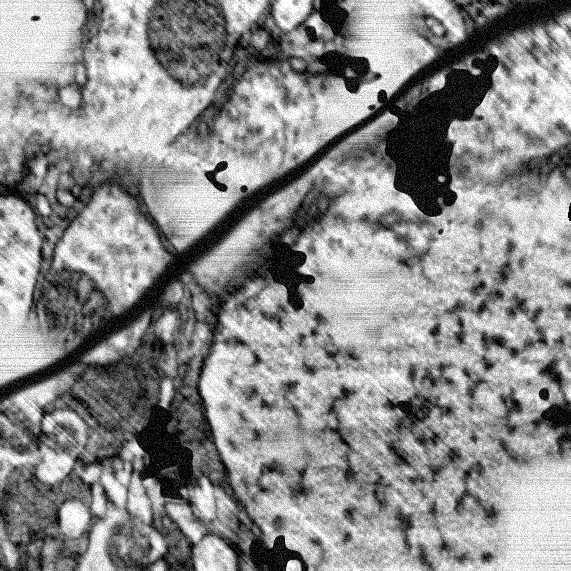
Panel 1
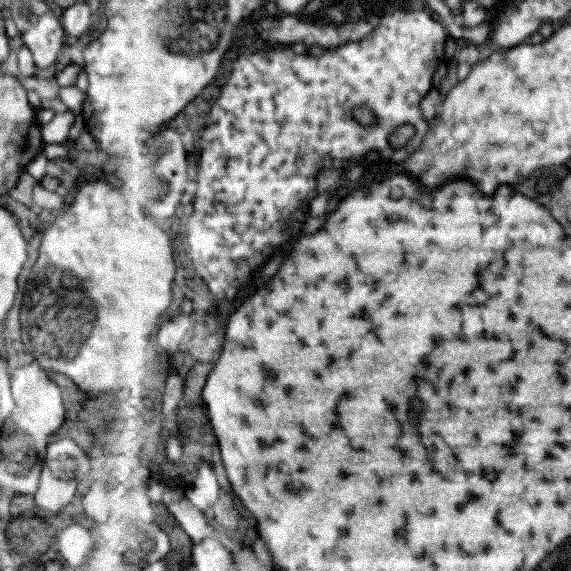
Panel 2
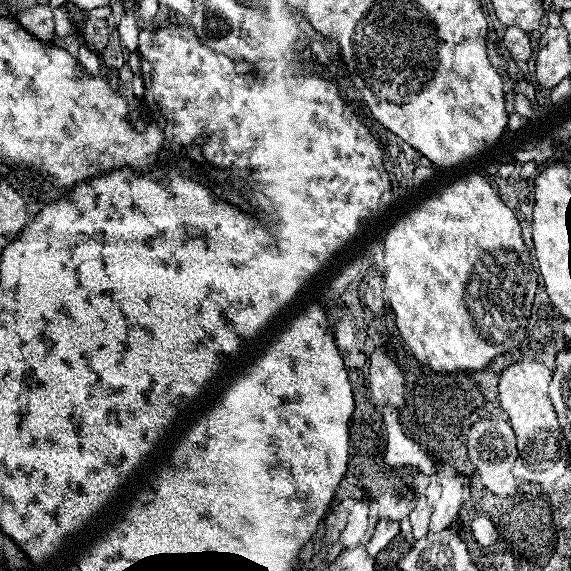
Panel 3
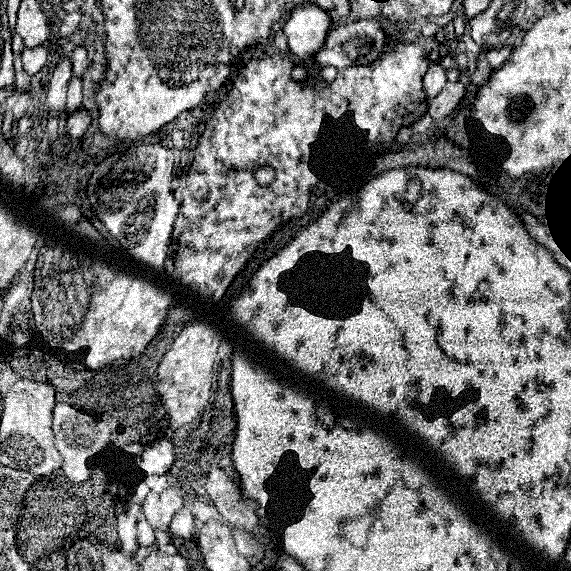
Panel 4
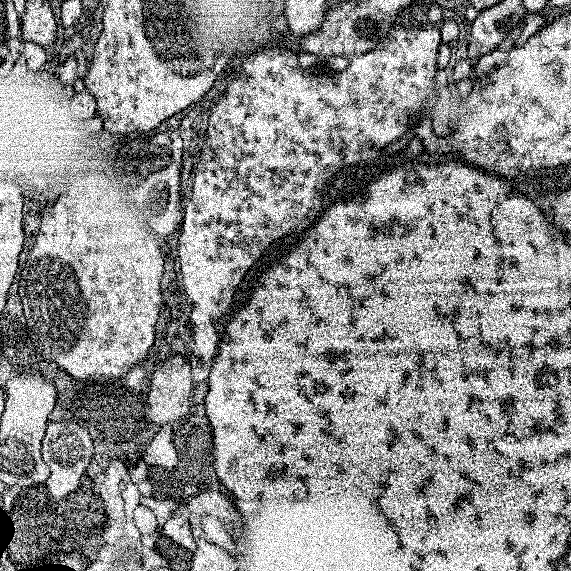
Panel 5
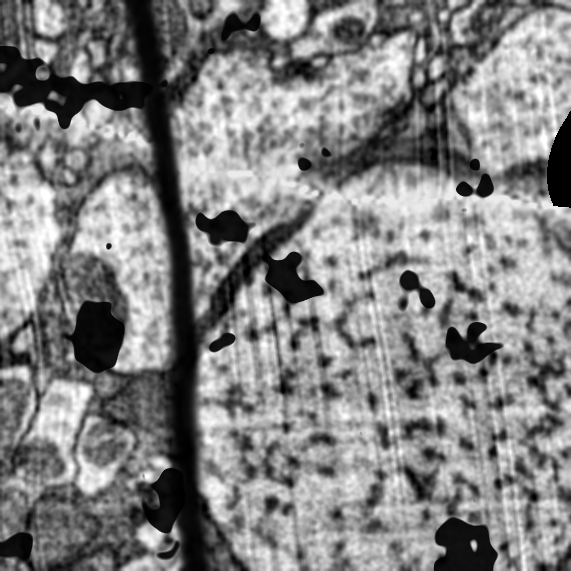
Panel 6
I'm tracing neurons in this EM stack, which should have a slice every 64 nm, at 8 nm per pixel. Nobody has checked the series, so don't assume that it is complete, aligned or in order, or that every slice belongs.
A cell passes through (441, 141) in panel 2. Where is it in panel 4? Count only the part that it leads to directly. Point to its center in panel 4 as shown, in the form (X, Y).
(570, 84)

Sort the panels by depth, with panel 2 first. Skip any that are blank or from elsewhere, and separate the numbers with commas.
2, 1, 3, 5, 6, 4

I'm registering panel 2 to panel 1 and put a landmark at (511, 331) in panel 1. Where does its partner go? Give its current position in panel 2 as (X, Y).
(510, 329)

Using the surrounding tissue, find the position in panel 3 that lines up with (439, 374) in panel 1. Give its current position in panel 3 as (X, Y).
(151, 396)

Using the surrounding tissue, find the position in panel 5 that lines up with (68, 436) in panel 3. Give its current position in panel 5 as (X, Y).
(518, 426)

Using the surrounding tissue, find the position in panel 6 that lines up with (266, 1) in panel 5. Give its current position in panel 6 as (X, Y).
(227, 4)

